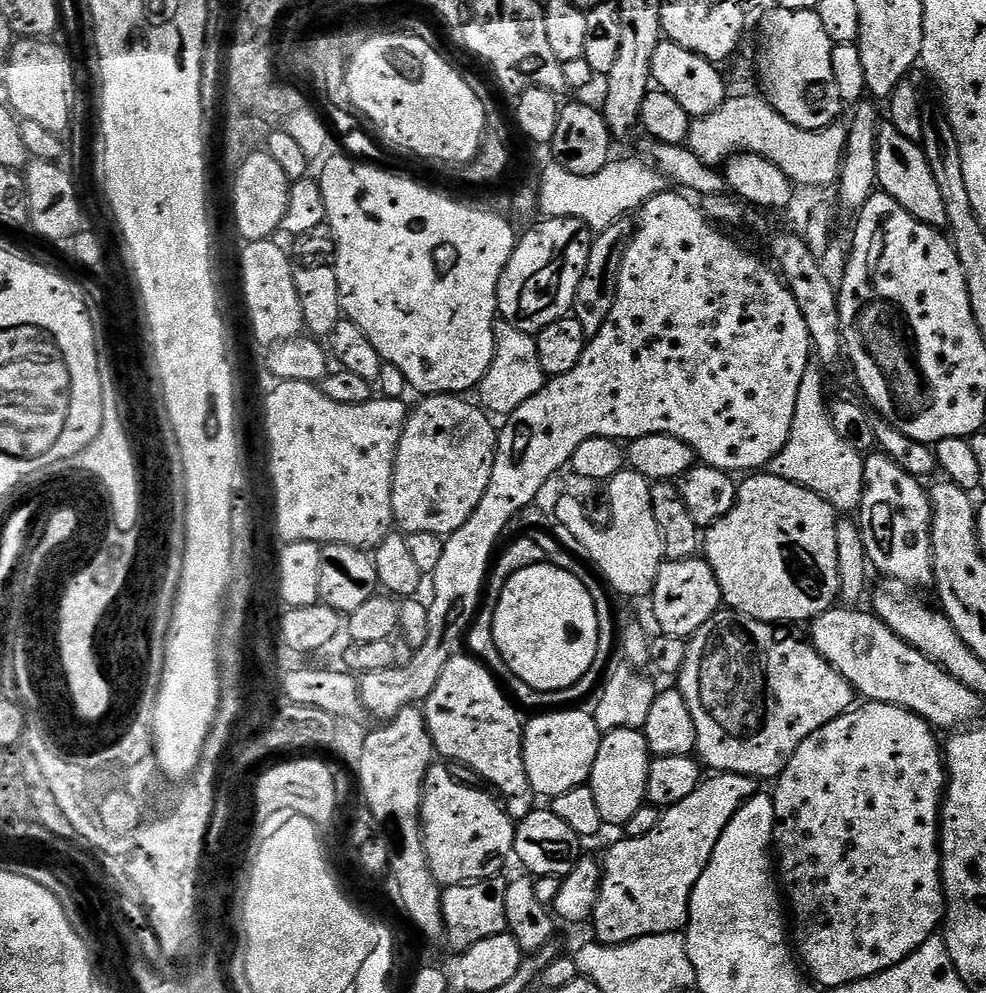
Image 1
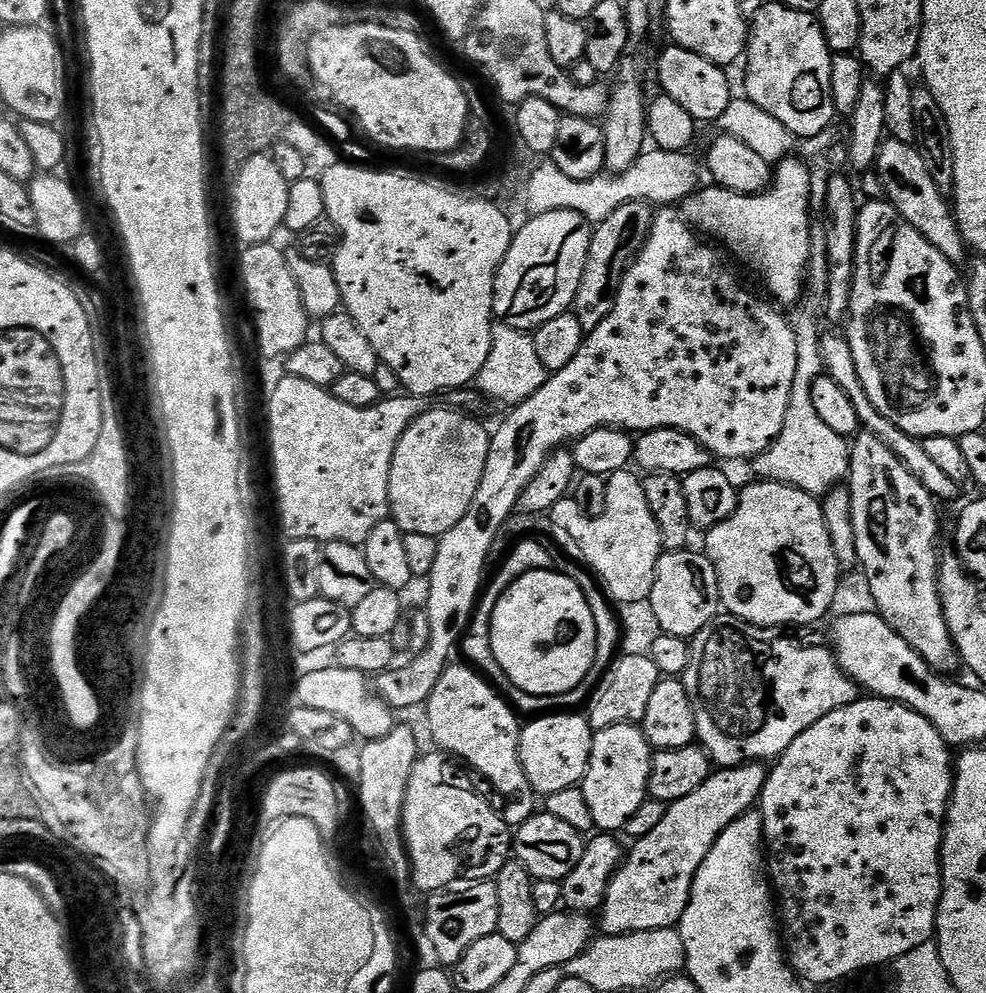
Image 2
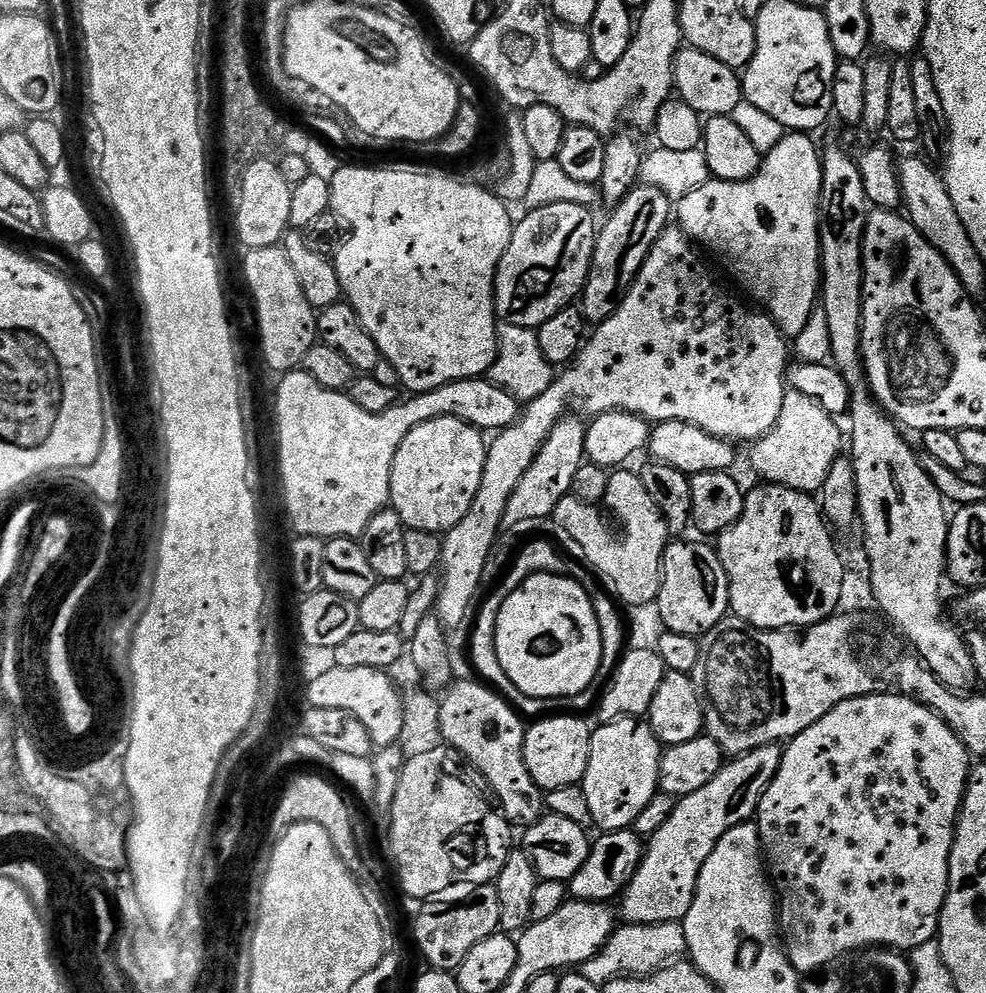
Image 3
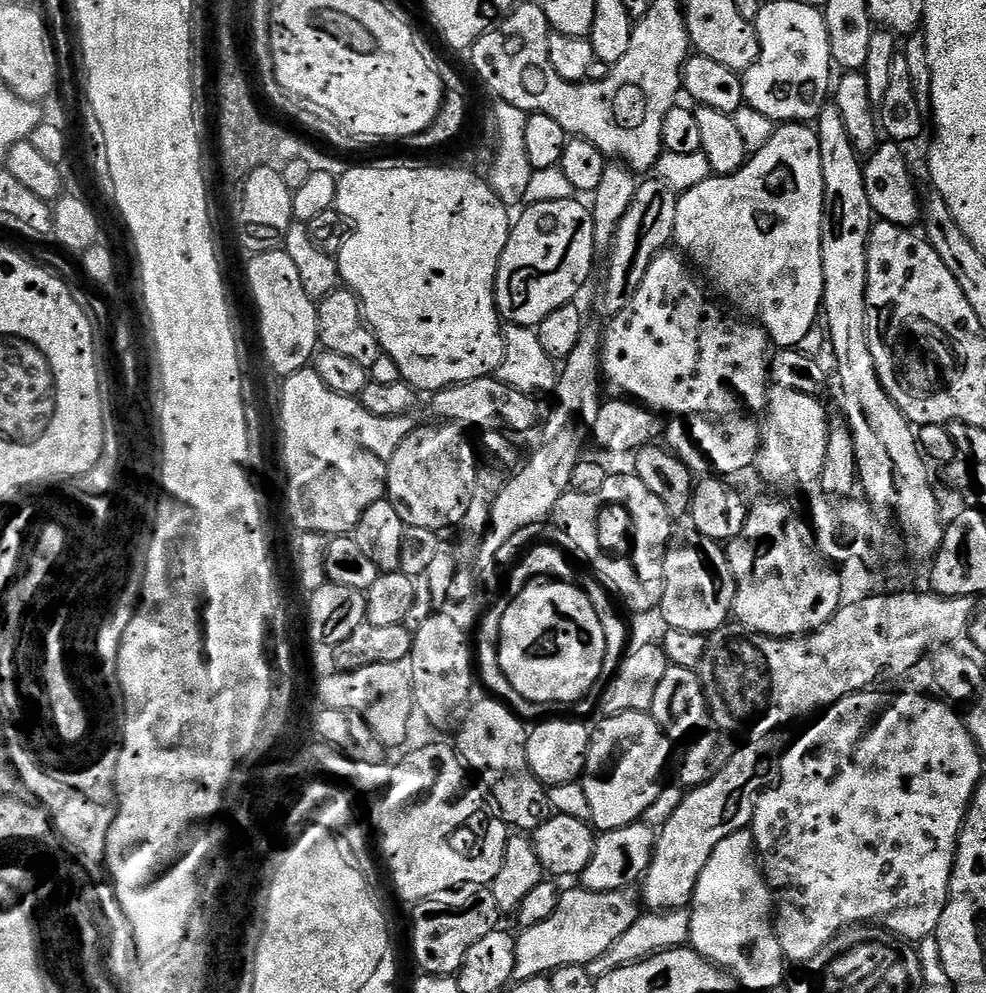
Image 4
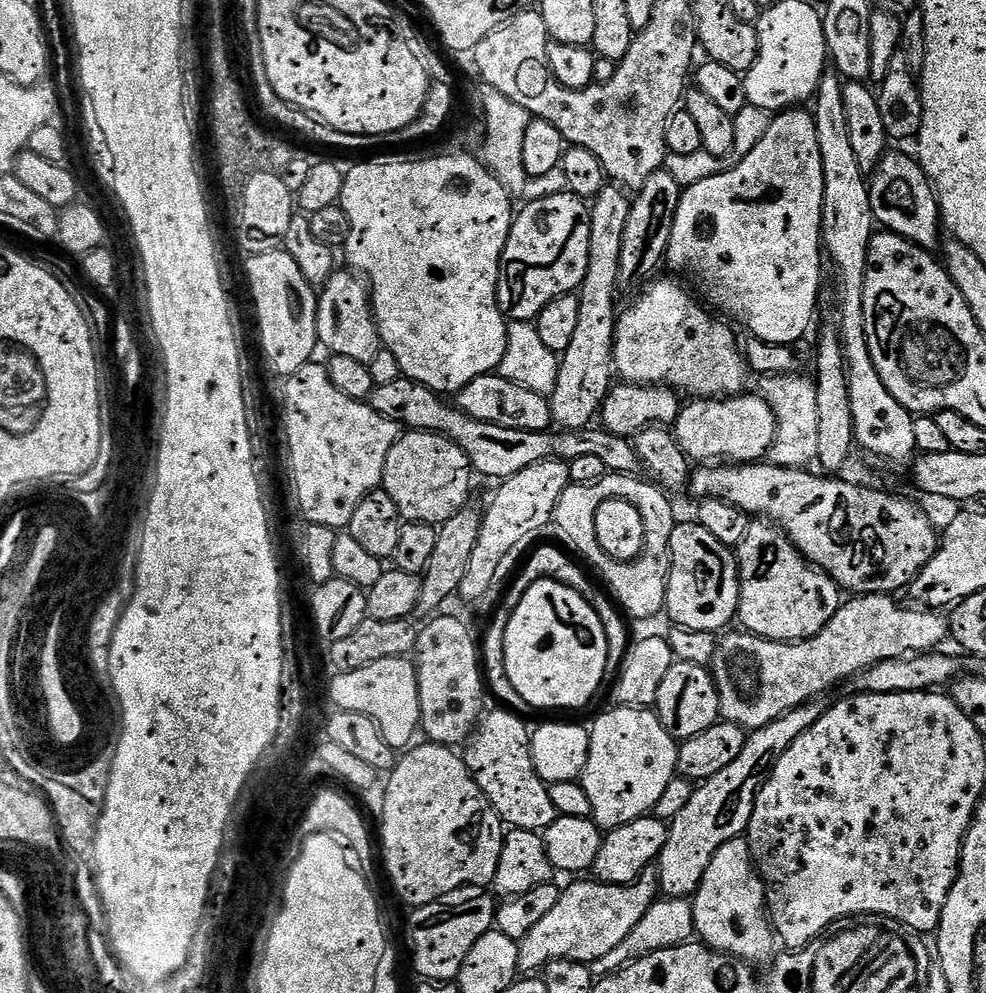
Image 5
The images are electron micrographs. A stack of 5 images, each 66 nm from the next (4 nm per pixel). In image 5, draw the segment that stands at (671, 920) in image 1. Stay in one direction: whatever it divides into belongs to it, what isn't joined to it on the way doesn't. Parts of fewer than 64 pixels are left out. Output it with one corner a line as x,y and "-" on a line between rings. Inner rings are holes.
823,699
811,700
809,704
798,706
770,722
766,726
755,729
749,735
746,746
742,746
742,754
726,766
726,770
714,774
714,778
703,781
693,791
690,802
686,802
677,816
668,824
666,846
660,851
658,861
658,888
668,898
688,898
700,888
702,878
706,874
706,866
710,866
710,858
718,854
718,850
726,842
743,837
748,830
750,814
754,810
756,796
760,788
772,772
772,767
790,750
790,746
822,714
826,711

